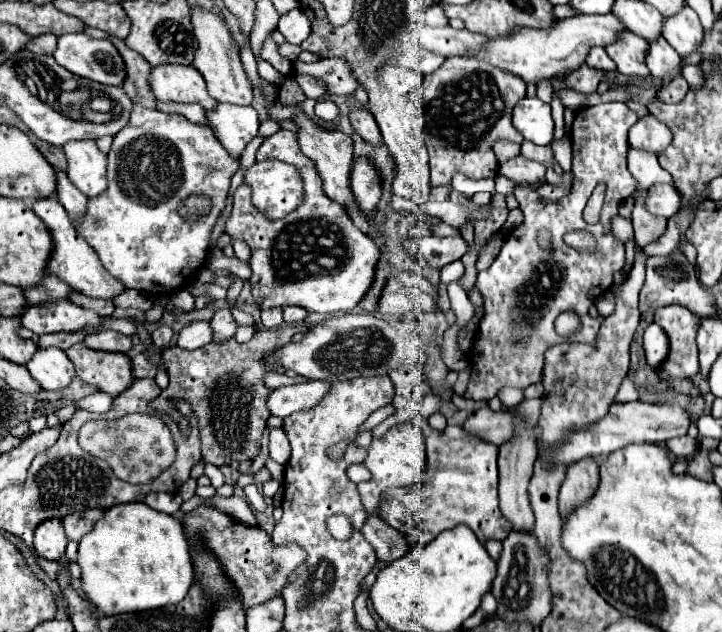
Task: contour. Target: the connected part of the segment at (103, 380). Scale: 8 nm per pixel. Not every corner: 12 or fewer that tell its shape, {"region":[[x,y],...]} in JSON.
{"region":[[76,344],[66,356],[76,376],[106,394],[132,382],[132,362],[118,352]]}

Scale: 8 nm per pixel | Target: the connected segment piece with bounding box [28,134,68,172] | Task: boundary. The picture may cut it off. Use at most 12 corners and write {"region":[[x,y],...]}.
{"region":[[28,134],[32,144],[50,162],[52,168],[66,172],[66,156],[62,148],[48,146]]}

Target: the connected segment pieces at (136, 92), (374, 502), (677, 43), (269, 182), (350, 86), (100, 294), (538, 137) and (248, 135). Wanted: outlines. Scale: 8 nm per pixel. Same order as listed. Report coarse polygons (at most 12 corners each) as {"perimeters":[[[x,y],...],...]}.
{"perimeters":[[[120,38],[114,46],[128,66],[124,92],[144,108],[156,108],[148,78],[152,66]],[[410,422],[368,446],[372,480],[358,484],[380,516],[382,490],[426,482],[426,442]],[[686,6],[664,20],[664,38],[682,58],[702,44],[704,28]],[[280,160],[244,172],[252,206],[280,220],[304,200],[300,172]],[[344,58],[294,62],[296,74],[328,84],[330,94],[350,96],[360,82]],[[56,198],[32,210],[50,228],[50,274],[88,298],[126,290]],[[522,98],[514,126],[534,144],[550,144],[554,120],[550,104]],[[218,104],[208,112],[222,146],[240,156],[258,134],[252,106]]]}

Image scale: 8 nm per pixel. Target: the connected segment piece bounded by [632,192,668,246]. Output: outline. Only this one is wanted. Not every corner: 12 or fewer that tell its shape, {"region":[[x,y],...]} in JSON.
{"region":[[644,192],[634,198],[632,224],[636,244],[656,242],[666,218],[644,210]]}

